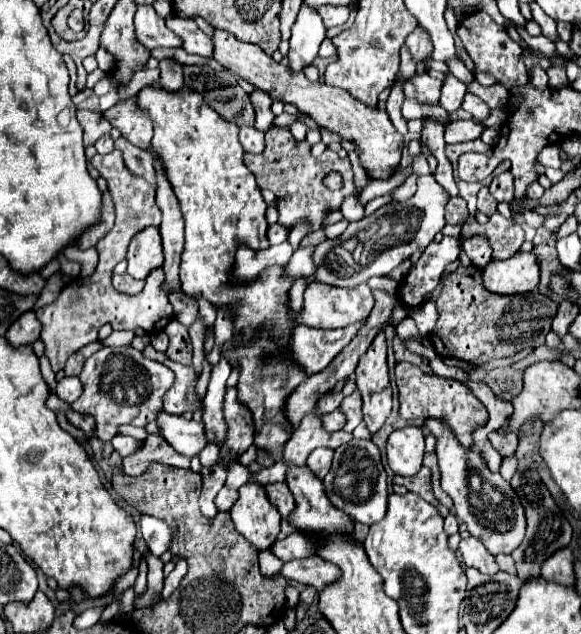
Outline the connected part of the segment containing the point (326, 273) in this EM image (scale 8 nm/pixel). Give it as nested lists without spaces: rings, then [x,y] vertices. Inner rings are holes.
[[[420,175],[418,191],[406,203],[386,203],[372,215],[360,221],[350,221],[348,229],[340,237],[332,241],[326,239],[316,245],[312,255],[316,265],[316,281],[334,287],[358,287],[368,283],[370,277],[390,275],[414,251],[426,249],[434,235],[444,229],[444,207],[448,201],[450,193],[434,179],[434,175]],[[342,267],[346,269],[348,277],[340,275]]]

